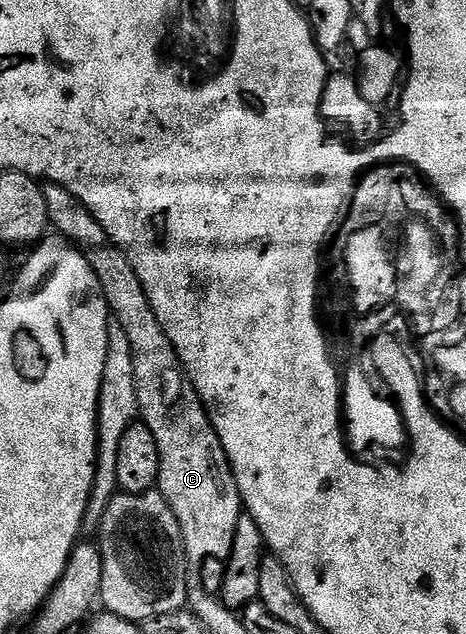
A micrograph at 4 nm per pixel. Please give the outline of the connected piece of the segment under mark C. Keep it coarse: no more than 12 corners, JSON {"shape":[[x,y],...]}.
{"shape":[[69,189],[49,221],[125,329],[142,422],[187,557],[226,561],[244,514],[211,424],[145,289]]}

